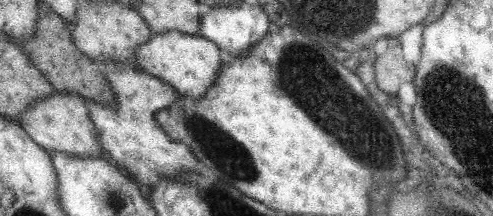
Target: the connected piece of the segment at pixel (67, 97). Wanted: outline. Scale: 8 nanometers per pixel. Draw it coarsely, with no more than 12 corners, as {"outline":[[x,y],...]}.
{"outline":[[44,98],[19,124],[49,152],[107,155],[87,100]]}

